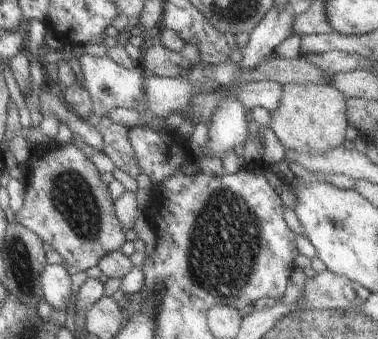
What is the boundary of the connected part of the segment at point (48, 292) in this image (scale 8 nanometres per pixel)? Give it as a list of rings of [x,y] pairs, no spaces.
[[[45,264],[39,271],[39,285],[43,299],[51,309],[65,311],[72,294],[69,274],[61,264]]]

